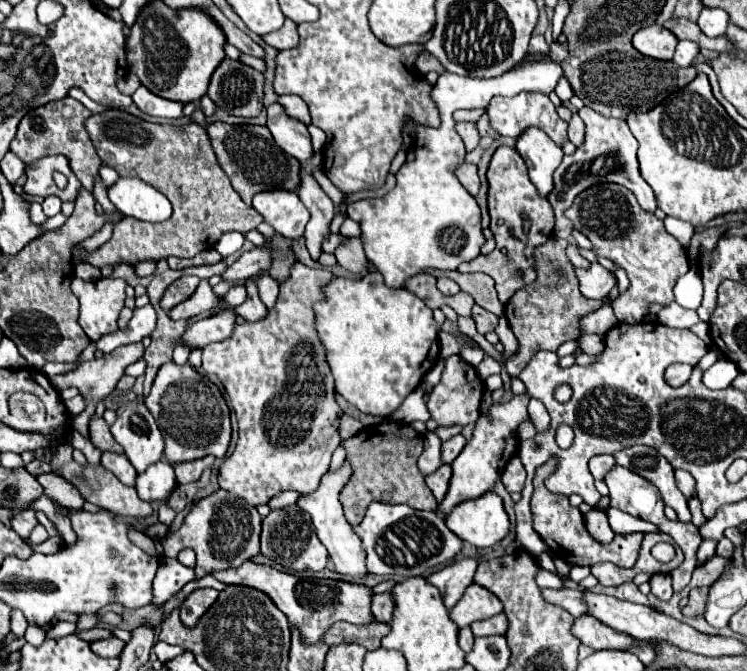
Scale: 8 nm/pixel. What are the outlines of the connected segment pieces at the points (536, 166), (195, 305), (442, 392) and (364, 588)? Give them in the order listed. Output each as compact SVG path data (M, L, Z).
M531 127L517 139L519 155L527 163L529 177L537 191L547 197L553 191L553 173L563 159L563 149L557 147L541 129Z
M203 279L203 281L199 283L199 287L195 289L195 293L193 293L187 301L179 303L177 307L173 307L173 309L169 311L169 317L175 319L175 321L177 321L177 319L191 319L191 317L197 317L197 315L201 315L201 313L205 313L205 311L215 309L219 303L223 303L223 299L217 297L217 295L213 293L213 287L209 285L209 281Z
M451 355L445 359L445 369L441 375L441 381L435 385L435 389L429 395L427 409L431 413L431 419L439 427L451 427L451 425L467 425L475 423L481 413L481 401L483 401L485 385L479 379L473 365L463 361L459 355Z
M245 561L241 567L229 567L223 571L211 573L221 583L237 583L247 587L257 587L271 595L281 611L285 611L289 625L297 625L301 635L307 643L319 641L319 637L335 623L335 621L349 621L355 625L373 623L375 617L371 613L373 601L373 587L363 583L347 583L347 581L333 581L333 579L311 579L311 577L295 577L283 571L277 571L269 565L259 565L255 561Z

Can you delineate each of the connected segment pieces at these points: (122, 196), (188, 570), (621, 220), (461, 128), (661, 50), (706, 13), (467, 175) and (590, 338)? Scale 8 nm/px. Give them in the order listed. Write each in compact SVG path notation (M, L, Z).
M119 179L113 187L109 187L109 199L123 215L133 215L135 219L143 221L167 221L173 213L169 199L155 187L145 185L141 179Z
M163 557L157 569L157 575L153 579L153 589L155 589L155 599L153 605L163 605L169 601L185 583L195 579L195 569L179 563L177 559Z
M597 183L589 189L585 189L583 193L579 193L573 201L573 205L565 211L565 215L573 221L575 229L581 231L591 243L593 243L593 251L599 257L607 257L615 263L619 263L627 275L629 275L629 291L619 295L613 301L613 311L617 315L617 319L621 323L639 323L643 321L643 317L649 313L649 305L653 303L663 303L669 305L673 301L673 285L675 281L685 275L689 271L689 261L687 261L687 253L681 247L681 243L669 235L663 227L663 221L659 221L653 213L641 209L641 205L637 203L637 197L623 185L617 183Z
M457 123L457 133L461 135L469 153L479 145L479 133L477 133L475 123Z
M659 25L639 29L633 35L633 47L641 55L659 59L659 61L671 61L675 45L677 45L677 37L669 29L659 27Z
M703 9L699 15L699 27L707 37L725 35L729 25L729 15L723 9Z
M463 163L459 169L457 169L457 177L461 177L461 183L463 187L475 197L481 189L481 179L479 179L479 173L477 173L477 165L469 165L469 163Z
M597 334L584 335L583 339L579 341L579 349L581 349L583 353L589 355L601 353L604 347L604 337Z

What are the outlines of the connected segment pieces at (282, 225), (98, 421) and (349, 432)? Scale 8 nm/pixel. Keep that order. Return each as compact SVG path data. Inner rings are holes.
M293 191L257 193L253 197L253 209L263 215L265 223L287 239L299 239L309 221L307 207Z
M93 417L89 423L89 435L91 435L91 443L101 449L101 451L113 451L113 453L121 453L121 447L117 447L117 441L113 439L109 425L101 419L101 417Z
M343 415L343 417L341 417L341 423L339 423L339 435L341 435L341 439L353 437L353 435L359 433L361 429L363 429L363 425L361 425L357 419L353 419L353 417L349 417L349 415Z

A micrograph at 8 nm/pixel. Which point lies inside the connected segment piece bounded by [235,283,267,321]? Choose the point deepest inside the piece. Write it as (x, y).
(253, 310)

